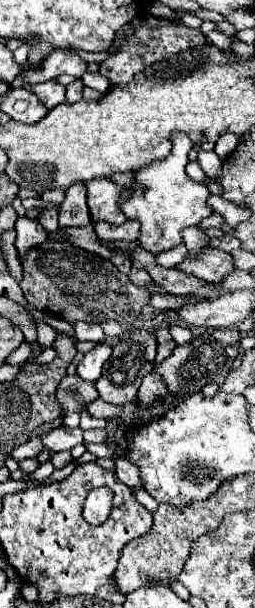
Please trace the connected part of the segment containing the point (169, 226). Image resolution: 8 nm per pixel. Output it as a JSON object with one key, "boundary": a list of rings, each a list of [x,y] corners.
{"boundary":[[[175,133],[171,139],[173,139],[171,155],[165,157],[165,161],[153,163],[137,171],[135,173],[137,183],[143,187],[133,187],[133,195],[125,203],[121,203],[121,211],[127,215],[127,219],[137,219],[141,223],[141,235],[137,239],[139,245],[153,255],[181,245],[183,243],[181,231],[185,227],[199,225],[205,217],[213,213],[213,209],[207,205],[209,189],[205,187],[205,183],[197,183],[185,173],[185,165],[189,161],[187,153],[193,147],[191,139],[183,133]]]}

